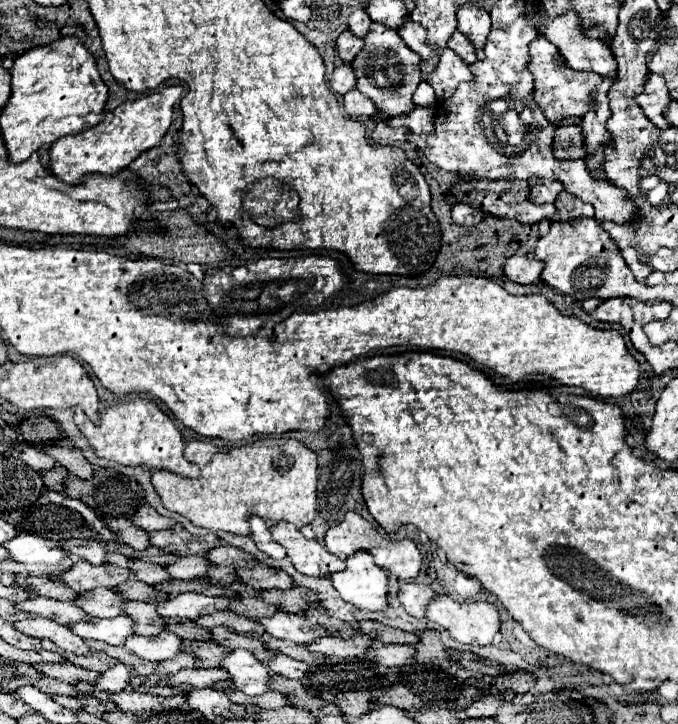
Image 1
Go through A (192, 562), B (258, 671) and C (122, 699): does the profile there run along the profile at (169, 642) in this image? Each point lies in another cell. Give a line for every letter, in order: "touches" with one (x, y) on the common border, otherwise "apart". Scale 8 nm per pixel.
A: apart
B: apart
C: apart

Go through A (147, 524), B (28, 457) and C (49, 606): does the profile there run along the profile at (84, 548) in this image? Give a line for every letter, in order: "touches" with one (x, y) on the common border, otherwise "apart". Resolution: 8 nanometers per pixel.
A: apart
B: apart
C: apart

